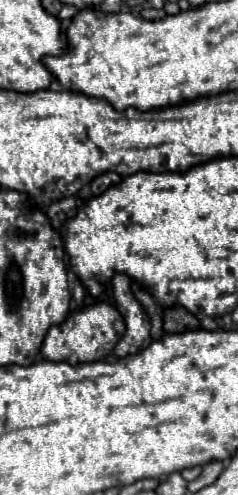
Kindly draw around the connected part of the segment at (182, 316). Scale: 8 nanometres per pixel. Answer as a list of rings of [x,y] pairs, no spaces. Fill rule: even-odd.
[[[176,306],[176,308],[166,308],[166,314],[164,314],[164,332],[170,332],[170,334],[180,334],[180,332],[188,332],[188,330],[200,330],[202,324],[200,320],[186,312],[184,308]]]

